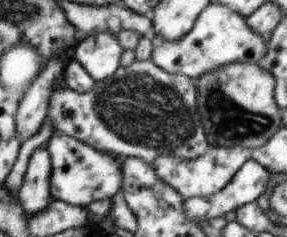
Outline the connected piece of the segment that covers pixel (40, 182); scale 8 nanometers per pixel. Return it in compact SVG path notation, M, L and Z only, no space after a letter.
M36 148L28 158L28 166L26 166L26 172L24 172L24 178L22 178L22 186L18 190L18 200L24 208L24 212L28 214L28 218L30 218L30 214L42 210L44 206L48 206L52 202L48 184L50 184L50 154L48 154L46 148Z

